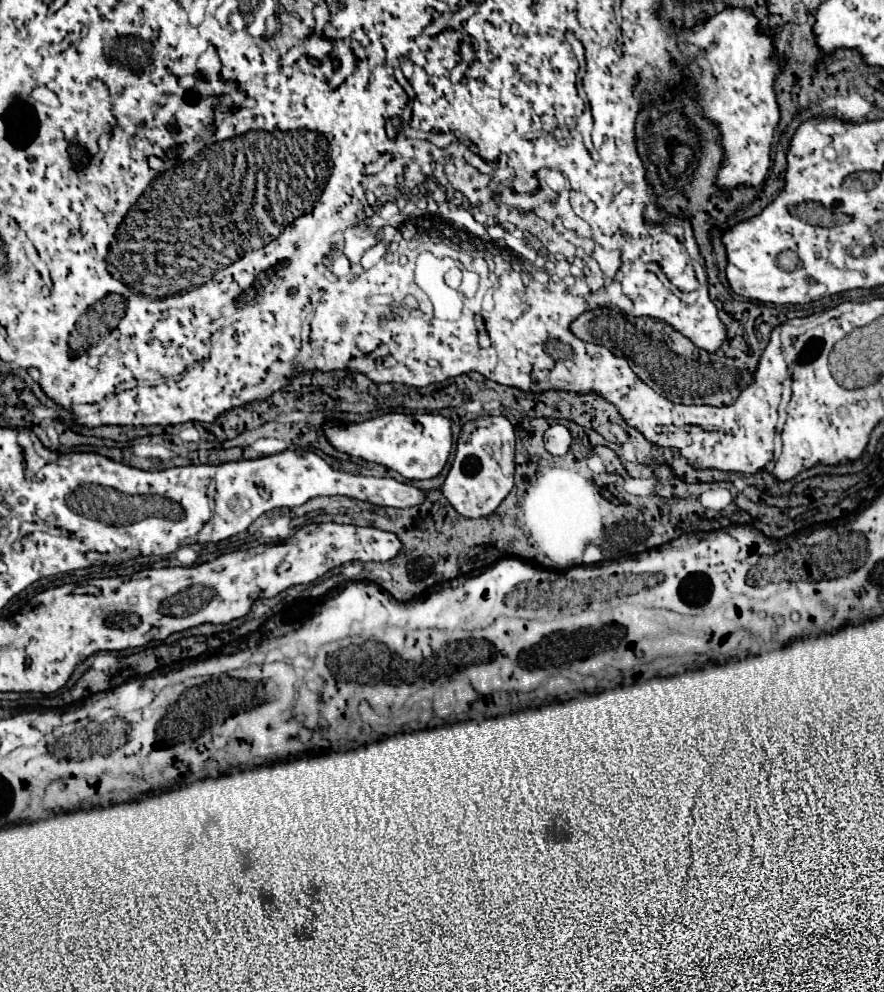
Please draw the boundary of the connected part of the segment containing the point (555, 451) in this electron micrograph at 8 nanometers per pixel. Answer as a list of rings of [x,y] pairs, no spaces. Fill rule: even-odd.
[[[552,425],[544,433],[544,445],[550,455],[564,455],[570,449],[570,443],[572,443],[570,431],[564,425]]]

